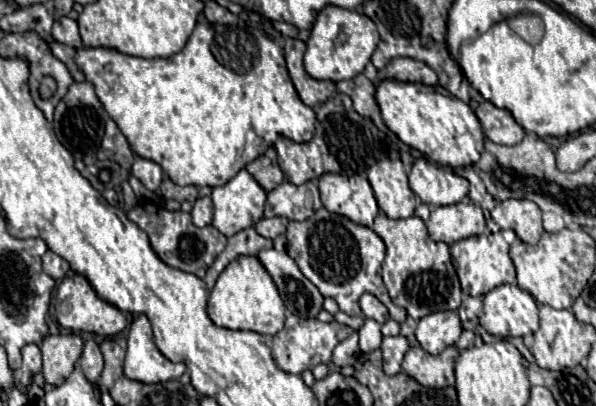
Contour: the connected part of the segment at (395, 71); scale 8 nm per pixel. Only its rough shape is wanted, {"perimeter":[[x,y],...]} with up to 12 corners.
{"perimeter":[[414,58],[392,60],[378,80],[438,84],[436,72]]}

